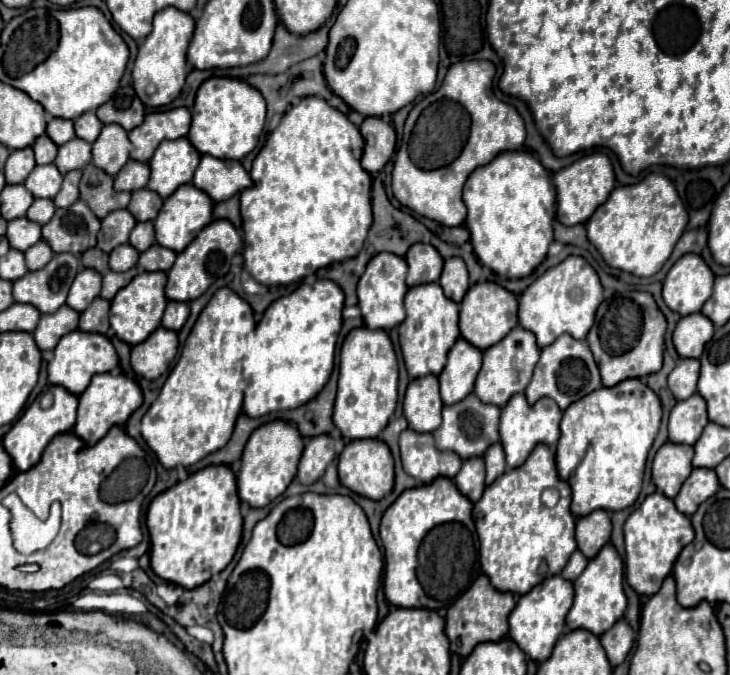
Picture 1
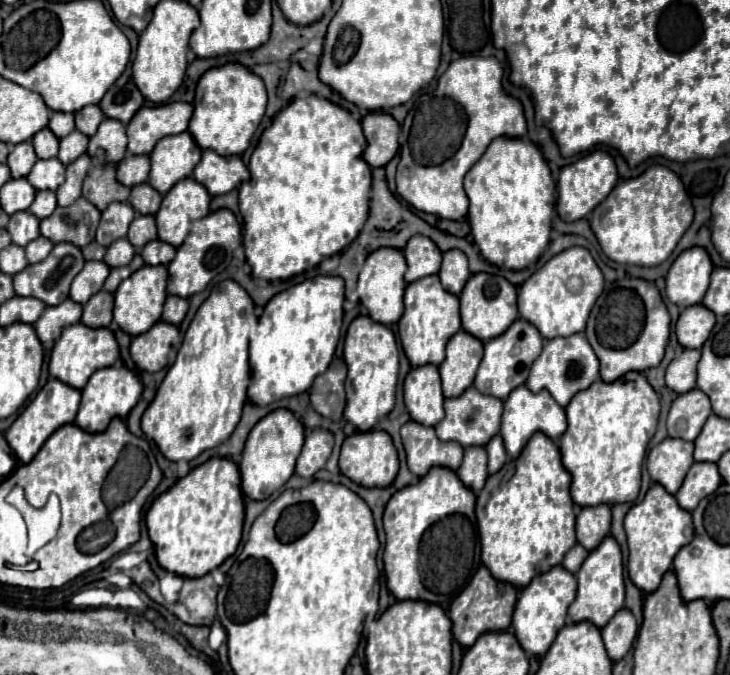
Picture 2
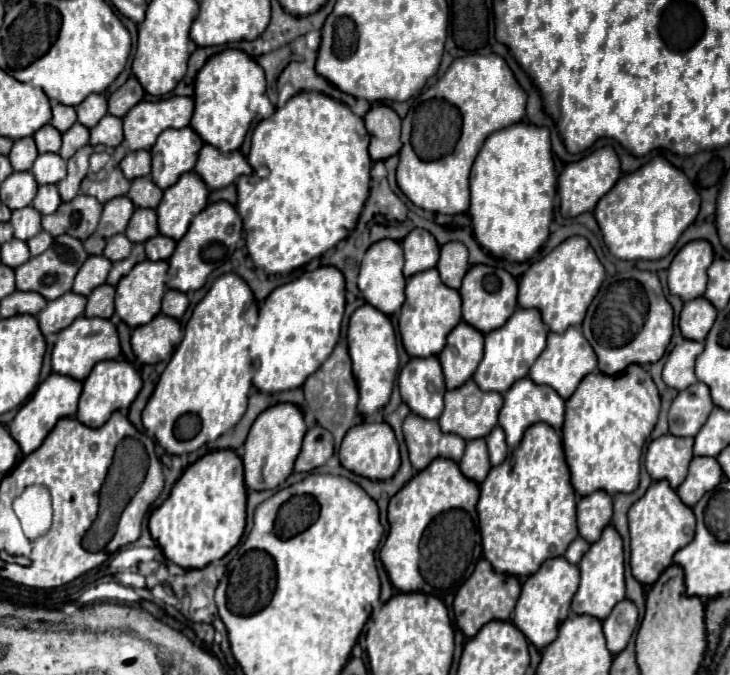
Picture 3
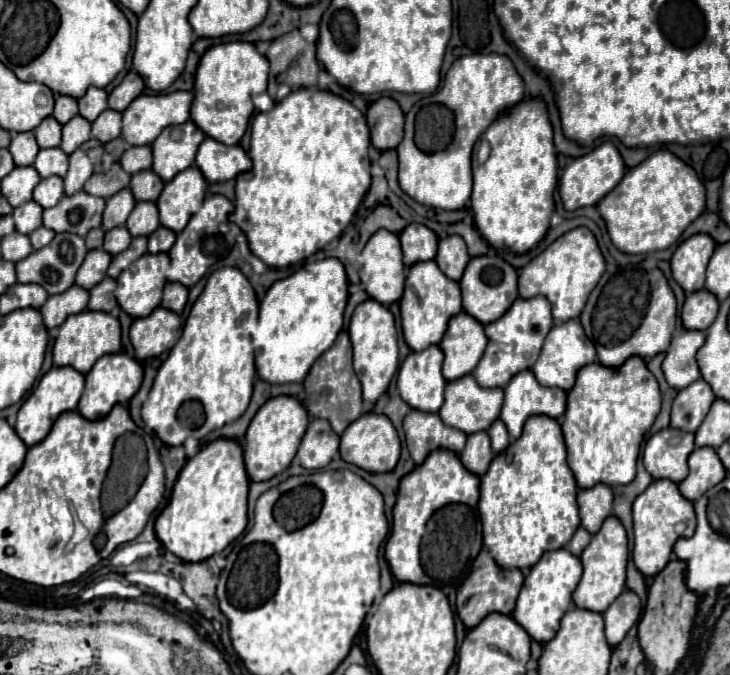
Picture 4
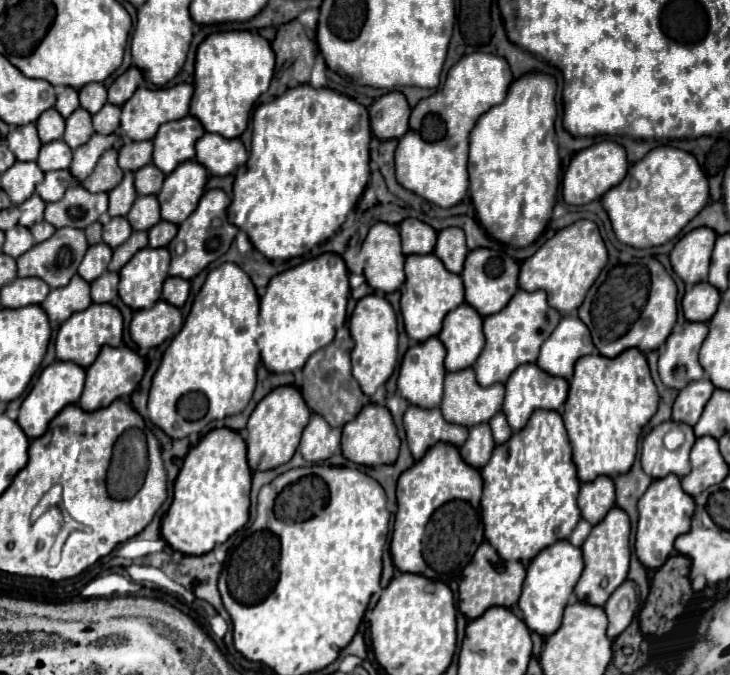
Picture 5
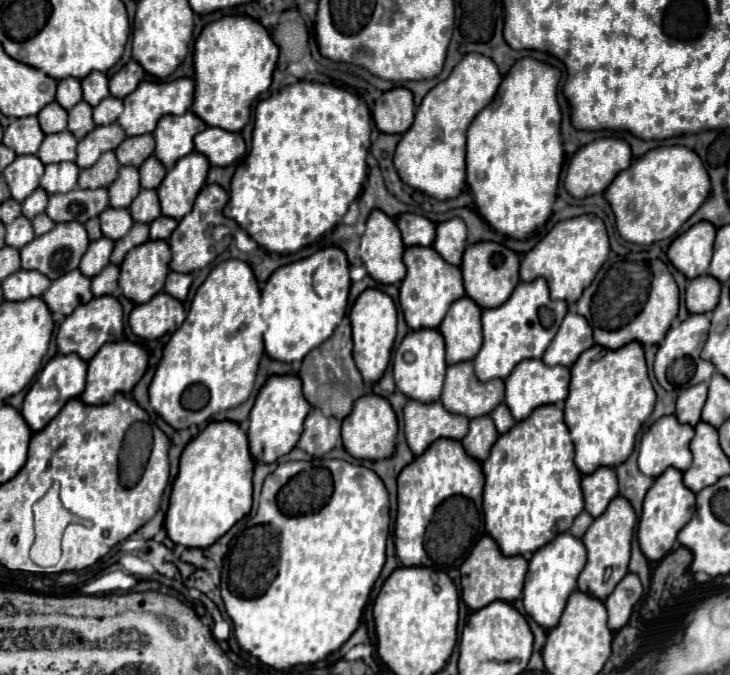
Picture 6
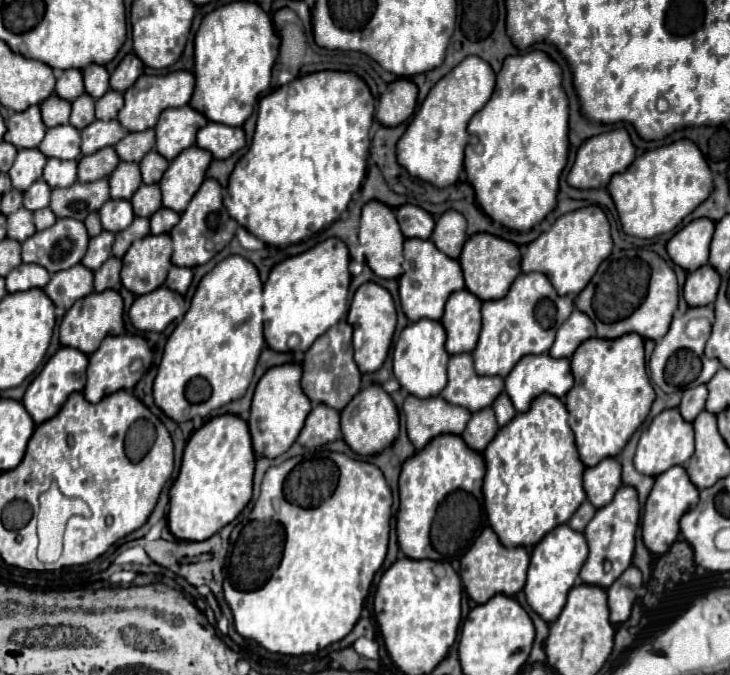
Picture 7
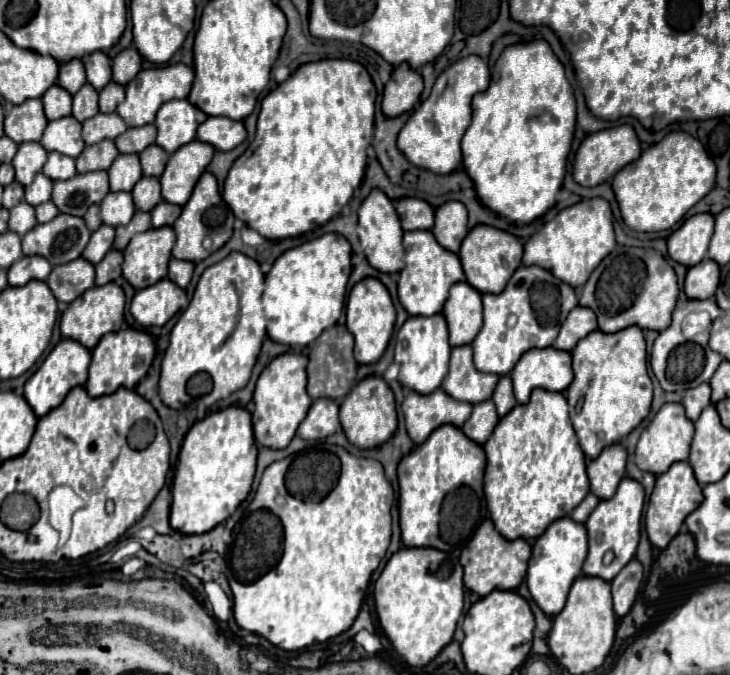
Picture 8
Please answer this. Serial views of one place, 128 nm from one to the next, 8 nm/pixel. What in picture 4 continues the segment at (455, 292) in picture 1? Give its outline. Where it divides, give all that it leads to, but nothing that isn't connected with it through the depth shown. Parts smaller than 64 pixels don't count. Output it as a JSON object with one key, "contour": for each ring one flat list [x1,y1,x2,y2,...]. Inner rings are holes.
{"contour":[[448,236,444,240,440,240,438,246,438,254,436,254,436,264,440,266,440,270,452,278,452,280,460,280,464,274,464,268,468,264,470,256,466,250,466,244,460,236]]}

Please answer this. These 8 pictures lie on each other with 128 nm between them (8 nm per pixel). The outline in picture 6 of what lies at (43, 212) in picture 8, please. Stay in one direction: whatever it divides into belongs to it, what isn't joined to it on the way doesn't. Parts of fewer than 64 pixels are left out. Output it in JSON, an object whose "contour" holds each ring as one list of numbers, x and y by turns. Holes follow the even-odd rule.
{"contour":[[38,214,38,216,32,220,32,226,34,226,36,236,40,236,40,234,46,234,48,230,52,230,54,222,52,222,52,220,50,220,46,214]]}

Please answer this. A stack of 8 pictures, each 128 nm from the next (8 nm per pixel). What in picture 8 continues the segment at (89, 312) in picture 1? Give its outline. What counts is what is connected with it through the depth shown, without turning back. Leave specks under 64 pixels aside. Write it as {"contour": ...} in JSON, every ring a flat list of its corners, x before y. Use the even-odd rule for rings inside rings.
{"contour":[[110,250,100,264,96,264,96,286,116,282,122,276,122,252]]}

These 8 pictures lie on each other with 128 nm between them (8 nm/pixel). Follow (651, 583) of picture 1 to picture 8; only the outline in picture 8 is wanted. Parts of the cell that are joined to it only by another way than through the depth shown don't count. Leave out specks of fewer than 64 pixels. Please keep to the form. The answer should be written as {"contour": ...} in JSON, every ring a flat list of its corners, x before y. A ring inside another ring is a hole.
{"contour":[[674,462,664,474,660,474,656,478,656,486,654,486,654,492,652,492,648,508,646,508,646,534,648,534,650,544,660,550,664,546,668,546,668,542,680,532,684,518,692,510,696,510,702,500,704,500,702,488,696,482,690,464,688,462]]}

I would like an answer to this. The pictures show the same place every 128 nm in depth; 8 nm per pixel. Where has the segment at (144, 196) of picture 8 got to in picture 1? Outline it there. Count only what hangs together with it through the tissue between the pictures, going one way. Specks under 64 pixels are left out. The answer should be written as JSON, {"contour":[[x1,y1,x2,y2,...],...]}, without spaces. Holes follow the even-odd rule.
{"contour":[[138,222,136,228,130,232,130,246,134,246,138,252,148,250,154,244,154,226,152,222]]}

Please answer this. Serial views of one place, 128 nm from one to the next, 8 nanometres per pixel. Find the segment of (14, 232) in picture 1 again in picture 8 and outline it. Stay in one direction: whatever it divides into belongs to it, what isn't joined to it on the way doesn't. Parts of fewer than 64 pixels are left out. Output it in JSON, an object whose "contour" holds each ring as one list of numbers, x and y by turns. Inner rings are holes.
{"contour":[[42,172,36,174,34,182,30,186,26,186,26,202,30,206,38,206,50,200,52,194,52,180,48,176,44,176]]}

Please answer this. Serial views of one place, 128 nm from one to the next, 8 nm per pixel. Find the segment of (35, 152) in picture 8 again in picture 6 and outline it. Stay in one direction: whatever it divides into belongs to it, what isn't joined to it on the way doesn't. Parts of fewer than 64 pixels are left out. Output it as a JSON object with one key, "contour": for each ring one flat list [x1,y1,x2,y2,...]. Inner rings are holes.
{"contour":[[16,156,16,160,4,170,4,180,16,202,24,202,40,184,44,164,38,156]]}

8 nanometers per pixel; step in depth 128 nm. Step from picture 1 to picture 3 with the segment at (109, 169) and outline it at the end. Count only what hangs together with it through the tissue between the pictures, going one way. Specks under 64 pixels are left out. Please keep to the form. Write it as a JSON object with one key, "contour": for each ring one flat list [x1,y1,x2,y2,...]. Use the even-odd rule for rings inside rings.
{"contour":[[106,114,96,128,90,130,90,144,96,146,96,144,104,144,104,146,120,146,124,140,122,136,122,120,112,116,112,114]]}

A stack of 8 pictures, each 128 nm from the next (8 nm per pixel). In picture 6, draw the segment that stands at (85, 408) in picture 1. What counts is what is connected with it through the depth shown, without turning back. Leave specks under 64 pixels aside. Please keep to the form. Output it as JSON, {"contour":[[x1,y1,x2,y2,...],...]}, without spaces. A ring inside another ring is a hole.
{"contour":[[126,340,104,344,98,350,98,354,88,362,88,382,80,400,84,404,108,404,118,392,130,394,136,382,144,376,146,366,148,366,148,354,142,346]]}

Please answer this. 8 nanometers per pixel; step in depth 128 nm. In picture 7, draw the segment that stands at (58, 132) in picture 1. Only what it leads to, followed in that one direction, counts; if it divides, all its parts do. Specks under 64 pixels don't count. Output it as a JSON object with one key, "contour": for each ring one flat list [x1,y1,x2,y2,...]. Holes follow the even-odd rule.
{"contour":[[62,70,58,72,58,82,56,82,56,94,68,102,76,100,80,94,84,94,84,80,80,70]]}

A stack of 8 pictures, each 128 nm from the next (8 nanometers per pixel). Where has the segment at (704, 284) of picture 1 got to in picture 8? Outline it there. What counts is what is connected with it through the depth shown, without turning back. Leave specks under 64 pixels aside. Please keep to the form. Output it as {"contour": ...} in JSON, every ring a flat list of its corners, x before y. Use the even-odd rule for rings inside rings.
{"contour":[[694,214,690,216,670,238,668,238,668,254,674,262,684,266,696,266,704,260,708,252,708,244,714,230,712,214]]}

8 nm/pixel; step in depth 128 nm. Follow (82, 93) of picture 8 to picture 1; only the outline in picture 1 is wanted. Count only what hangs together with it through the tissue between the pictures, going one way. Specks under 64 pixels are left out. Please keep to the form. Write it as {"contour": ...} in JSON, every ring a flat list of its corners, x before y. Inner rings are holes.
{"contour":[[74,138,58,148,58,156,54,160,56,168,66,174,68,170,80,170,92,160,92,146,82,138]]}

